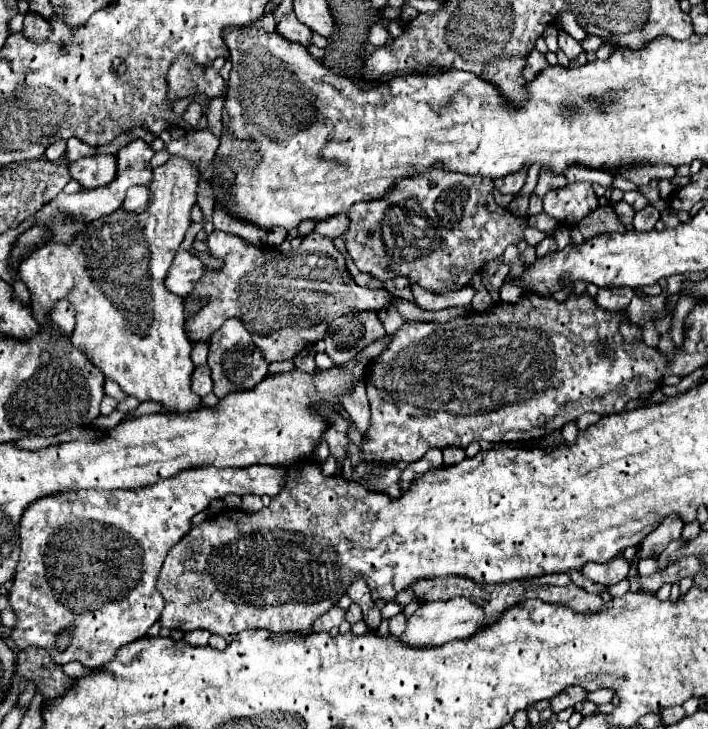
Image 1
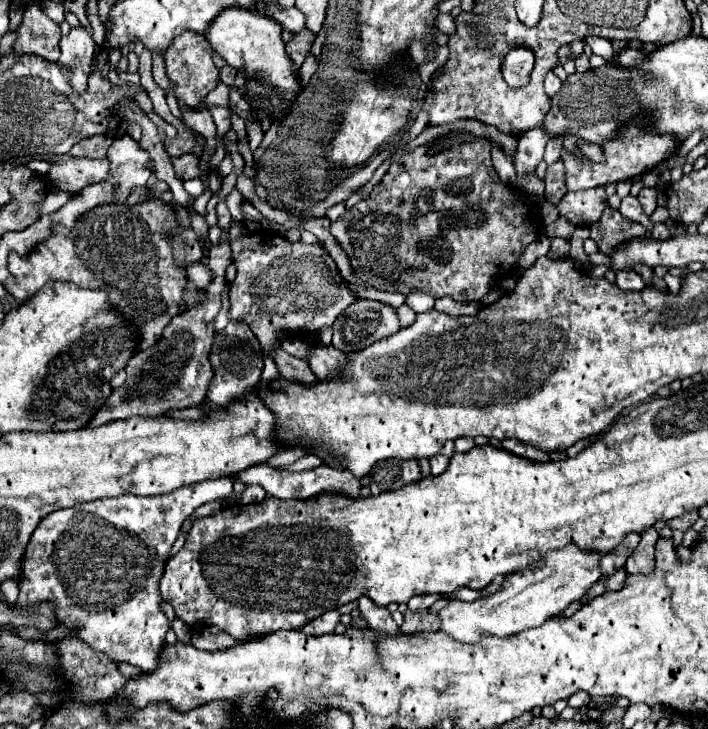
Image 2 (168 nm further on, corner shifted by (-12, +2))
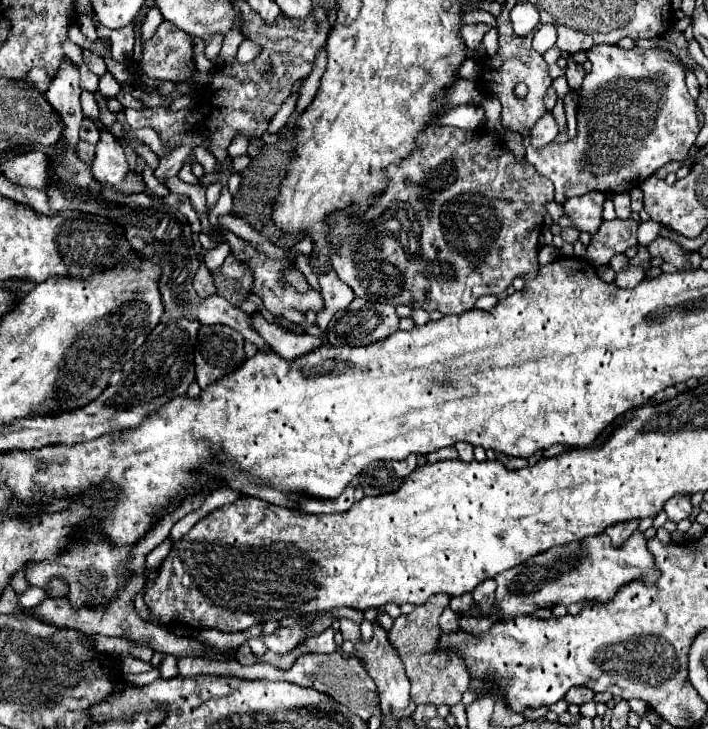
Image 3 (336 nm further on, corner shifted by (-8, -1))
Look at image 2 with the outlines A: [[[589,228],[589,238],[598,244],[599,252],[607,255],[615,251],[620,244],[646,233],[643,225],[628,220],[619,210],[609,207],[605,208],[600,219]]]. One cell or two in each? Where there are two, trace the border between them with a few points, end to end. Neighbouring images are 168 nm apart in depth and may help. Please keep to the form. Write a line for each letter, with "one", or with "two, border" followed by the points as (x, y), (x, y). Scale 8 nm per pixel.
A: one

